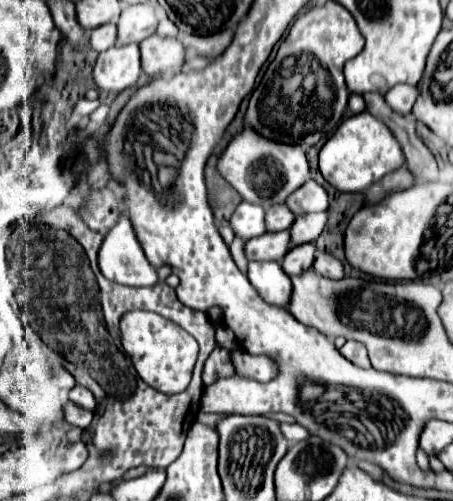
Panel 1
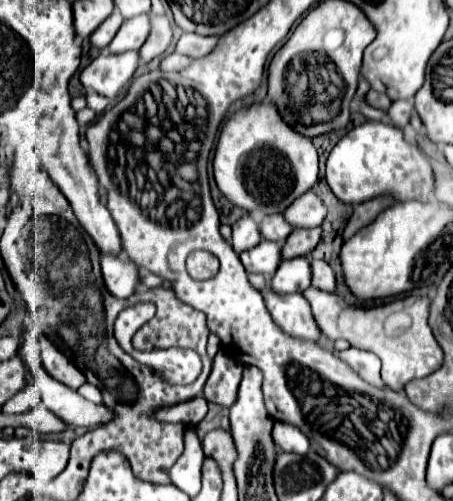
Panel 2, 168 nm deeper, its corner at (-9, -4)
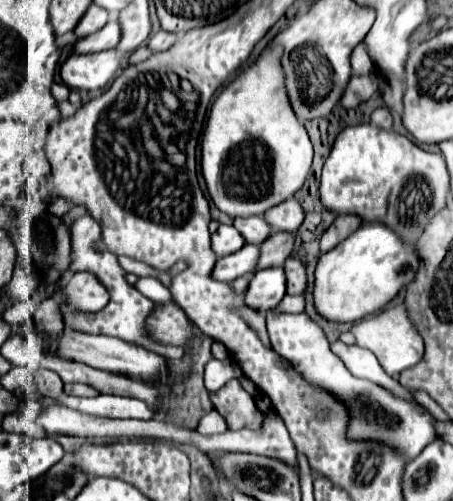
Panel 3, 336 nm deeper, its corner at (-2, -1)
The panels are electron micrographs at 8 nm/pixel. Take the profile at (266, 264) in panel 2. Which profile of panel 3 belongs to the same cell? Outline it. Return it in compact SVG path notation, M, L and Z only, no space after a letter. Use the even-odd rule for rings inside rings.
M247 243L237 253L221 257L213 269L213 277L219 281L225 281L225 283L235 281L237 277L255 273L257 261L259 261L259 247Z

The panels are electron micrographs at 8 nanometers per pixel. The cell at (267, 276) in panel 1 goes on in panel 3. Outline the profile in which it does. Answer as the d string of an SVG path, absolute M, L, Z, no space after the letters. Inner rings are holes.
M275 309L267 311L267 333L271 339L271 347L281 353L281 357L291 361L293 369L297 369L309 383L337 393L337 397L349 407L349 437L385 441L387 445L401 449L407 459L417 457L425 449L425 445L437 439L427 411L417 405L409 405L407 401L401 401L387 389L373 385L367 379L353 377L339 361L339 357L329 349L329 341L323 329L305 313L277 313Z

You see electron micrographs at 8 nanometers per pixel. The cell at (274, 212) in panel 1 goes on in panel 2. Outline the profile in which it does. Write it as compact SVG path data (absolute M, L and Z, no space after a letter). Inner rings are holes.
M270 214L260 220L260 234L264 240L284 242L290 232L292 232L292 226L284 220L282 214Z

